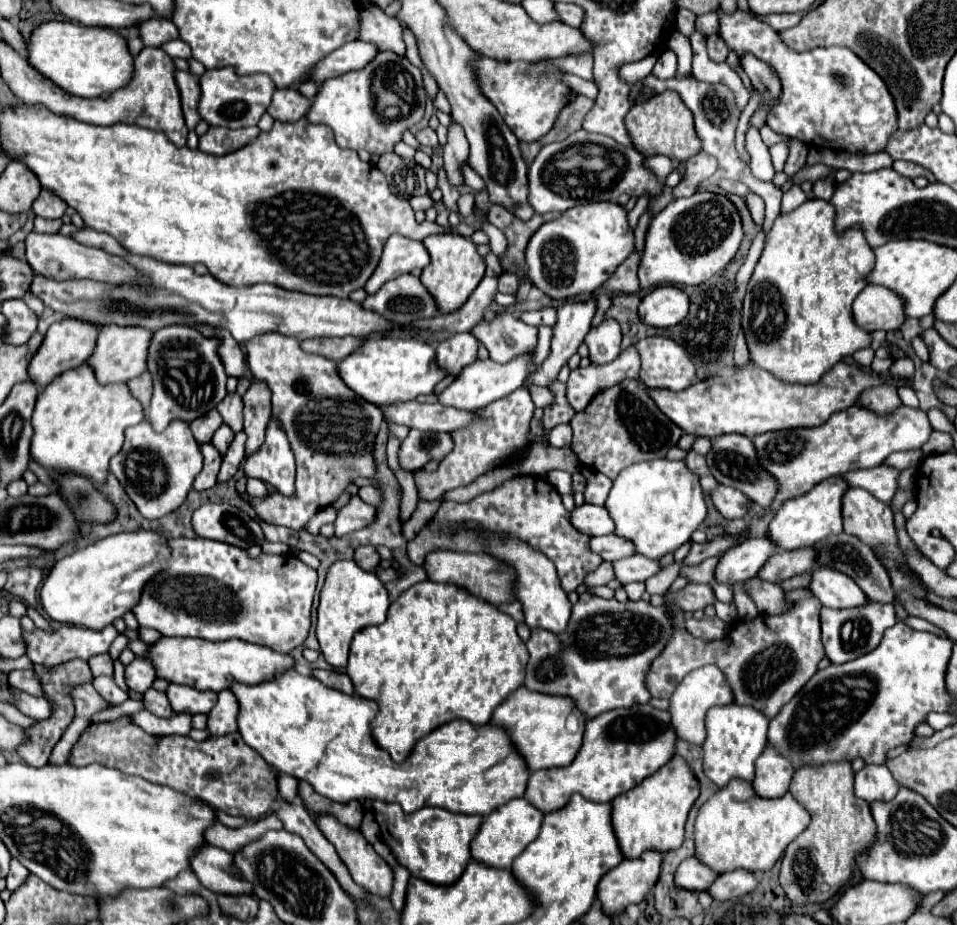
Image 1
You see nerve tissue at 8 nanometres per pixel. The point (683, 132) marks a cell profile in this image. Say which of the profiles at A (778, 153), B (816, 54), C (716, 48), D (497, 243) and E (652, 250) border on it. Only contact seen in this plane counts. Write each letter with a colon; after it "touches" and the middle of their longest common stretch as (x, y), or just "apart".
A: apart
B: apart
C: apart
D: apart
E: apart

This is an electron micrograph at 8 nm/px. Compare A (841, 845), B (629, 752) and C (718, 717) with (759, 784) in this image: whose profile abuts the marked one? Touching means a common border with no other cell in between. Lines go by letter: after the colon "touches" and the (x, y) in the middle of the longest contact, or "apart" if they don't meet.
A: touches (791, 781)
B: apart
C: touches (755, 763)

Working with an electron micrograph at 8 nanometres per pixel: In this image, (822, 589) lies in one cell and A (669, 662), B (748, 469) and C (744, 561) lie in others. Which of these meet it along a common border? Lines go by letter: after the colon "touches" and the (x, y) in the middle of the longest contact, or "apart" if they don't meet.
A: touches (818, 599)
B: apart
C: apart

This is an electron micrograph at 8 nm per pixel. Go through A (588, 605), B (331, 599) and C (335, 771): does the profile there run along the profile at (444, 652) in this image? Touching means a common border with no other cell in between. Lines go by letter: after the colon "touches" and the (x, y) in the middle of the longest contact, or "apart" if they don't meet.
A: touches (526, 663)
B: touches (363, 629)
C: touches (418, 740)

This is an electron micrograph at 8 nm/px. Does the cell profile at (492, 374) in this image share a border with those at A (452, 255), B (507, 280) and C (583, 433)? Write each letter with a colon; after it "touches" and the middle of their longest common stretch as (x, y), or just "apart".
A: apart
B: apart
C: apart

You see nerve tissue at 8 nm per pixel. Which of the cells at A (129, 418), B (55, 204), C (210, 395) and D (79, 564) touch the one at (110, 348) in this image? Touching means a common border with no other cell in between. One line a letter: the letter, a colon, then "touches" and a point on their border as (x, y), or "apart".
A: touches (99, 381)
B: apart
C: touches (147, 352)
D: apart

